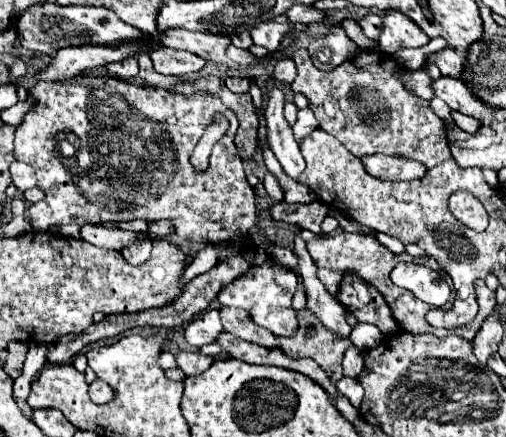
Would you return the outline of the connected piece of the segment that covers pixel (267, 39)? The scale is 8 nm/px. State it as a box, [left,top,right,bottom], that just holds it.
[250,21,290,53]

